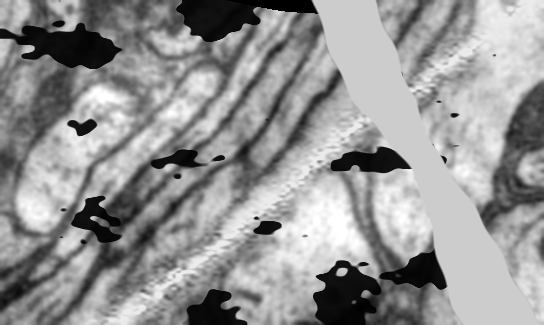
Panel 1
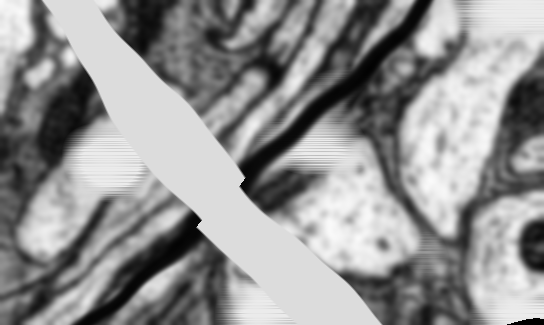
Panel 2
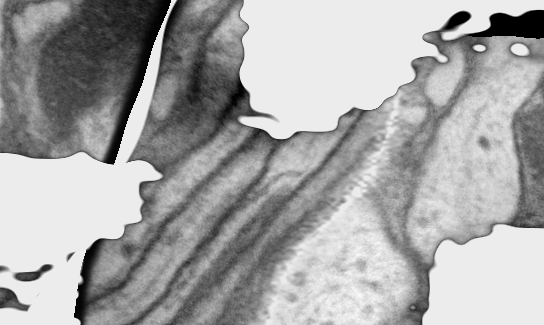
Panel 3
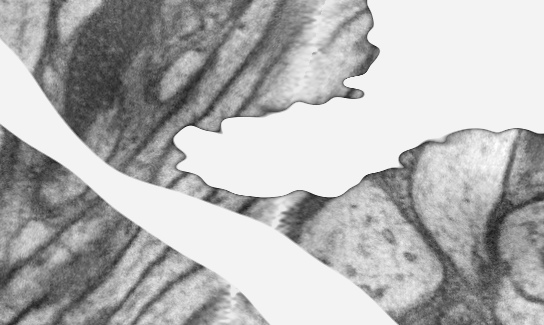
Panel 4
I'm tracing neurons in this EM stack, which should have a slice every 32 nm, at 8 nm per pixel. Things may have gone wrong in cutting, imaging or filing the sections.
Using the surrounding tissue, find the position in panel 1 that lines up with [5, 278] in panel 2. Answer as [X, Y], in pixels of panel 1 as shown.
[9, 248]

